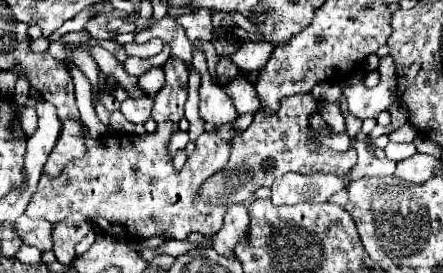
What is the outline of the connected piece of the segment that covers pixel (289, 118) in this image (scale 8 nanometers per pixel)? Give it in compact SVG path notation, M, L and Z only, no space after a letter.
M308 93L302 97L284 97L278 111L256 111L252 125L232 139L232 155L228 165L214 173L198 191L196 209L206 215L208 205L234 205L250 199L258 187L270 187L272 181L290 171L310 175L310 173L348 173L357 161L357 152L350 146L347 152L336 153L328 147L310 151L312 137L308 137L308 119L316 109L316 99Z

